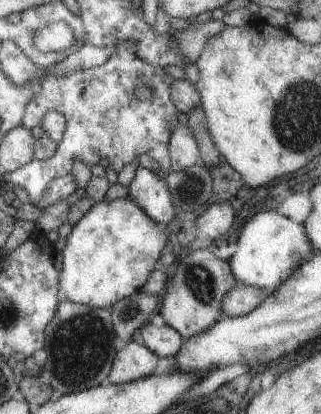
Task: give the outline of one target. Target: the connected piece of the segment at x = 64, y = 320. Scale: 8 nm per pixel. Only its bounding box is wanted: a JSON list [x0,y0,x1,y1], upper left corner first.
[37,300,121,395]

